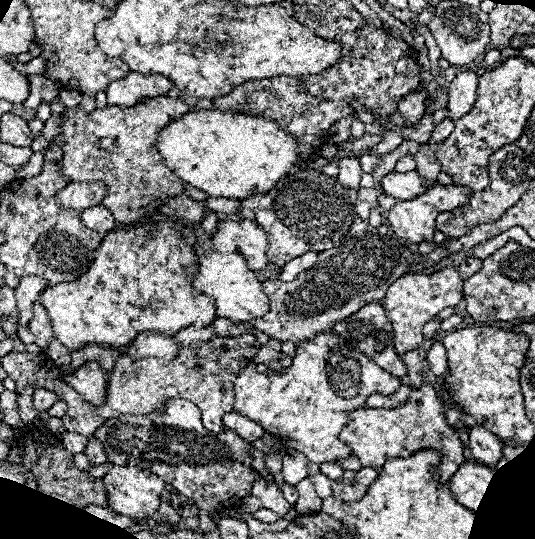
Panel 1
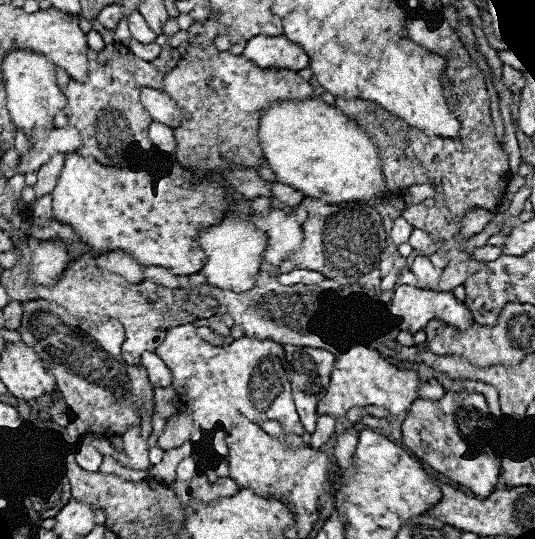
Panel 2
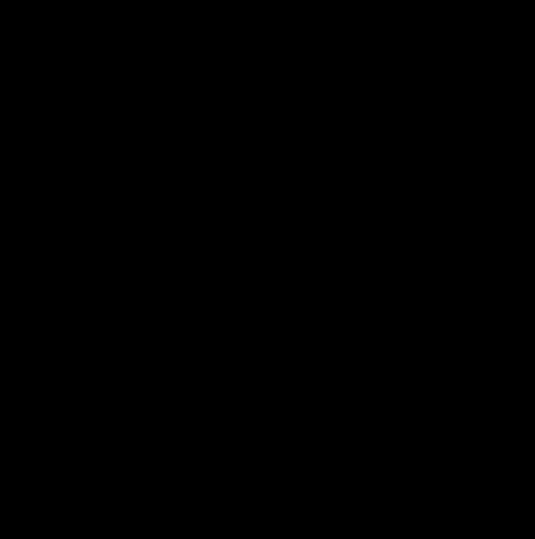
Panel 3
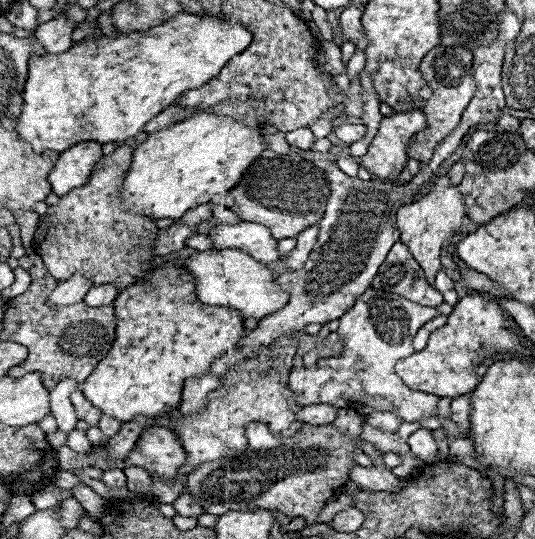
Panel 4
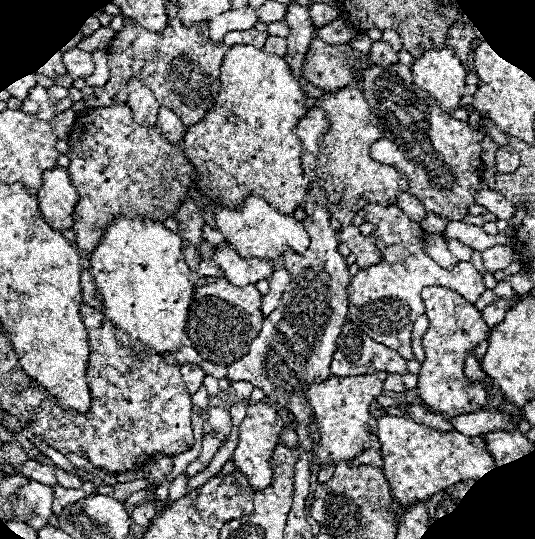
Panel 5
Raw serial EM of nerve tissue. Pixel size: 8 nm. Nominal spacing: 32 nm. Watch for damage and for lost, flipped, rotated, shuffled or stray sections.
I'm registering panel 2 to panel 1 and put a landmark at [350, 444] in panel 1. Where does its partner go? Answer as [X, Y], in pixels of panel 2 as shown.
[230, 449]

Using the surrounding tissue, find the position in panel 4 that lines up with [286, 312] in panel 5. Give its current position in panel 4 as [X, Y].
[328, 245]

